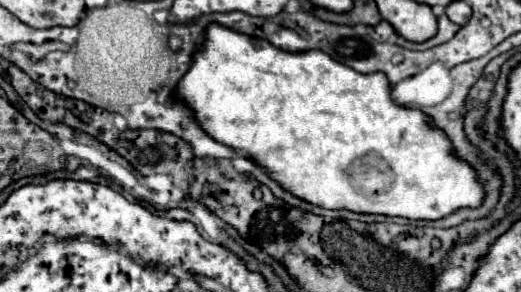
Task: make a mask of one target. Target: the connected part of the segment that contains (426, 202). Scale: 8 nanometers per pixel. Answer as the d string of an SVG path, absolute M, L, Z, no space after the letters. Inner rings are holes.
M210 24L204 36L206 40L196 52L196 58L192 58L188 74L178 82L180 98L196 110L200 126L204 126L212 138L248 154L262 170L298 198L322 208L344 208L410 220L440 220L460 208L482 206L486 188L478 180L476 170L456 154L446 132L434 126L428 114L392 100L392 86L382 72L360 74L332 60L322 50L286 52L272 46L268 40L236 34L220 24ZM374 150L388 162L394 174L388 166L384 168L378 157L371 157L375 162L354 161ZM383 175L389 179L391 175L396 176L392 178L394 184L380 186L378 178Z

